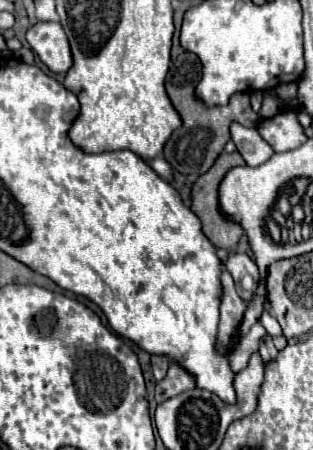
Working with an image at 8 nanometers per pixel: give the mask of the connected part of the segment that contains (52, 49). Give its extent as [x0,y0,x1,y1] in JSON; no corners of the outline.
[27,21,73,73]

